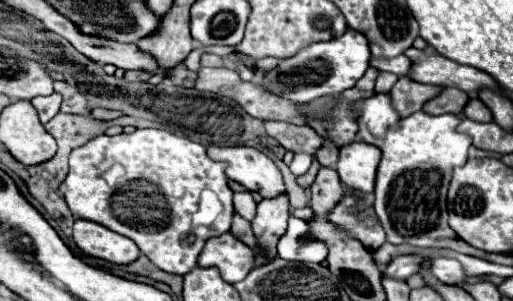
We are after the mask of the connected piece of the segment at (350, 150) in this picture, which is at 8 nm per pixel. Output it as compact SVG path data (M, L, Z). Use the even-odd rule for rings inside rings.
M365 142L349 144L339 150L337 162L339 180L353 192L371 194L375 188L375 172L379 160L381 160L379 148Z

